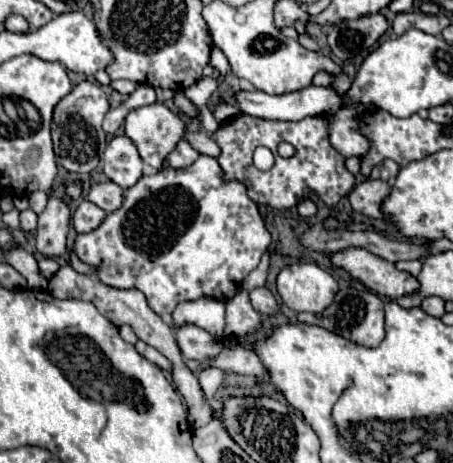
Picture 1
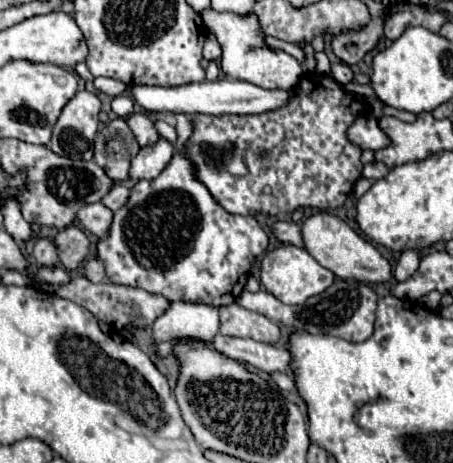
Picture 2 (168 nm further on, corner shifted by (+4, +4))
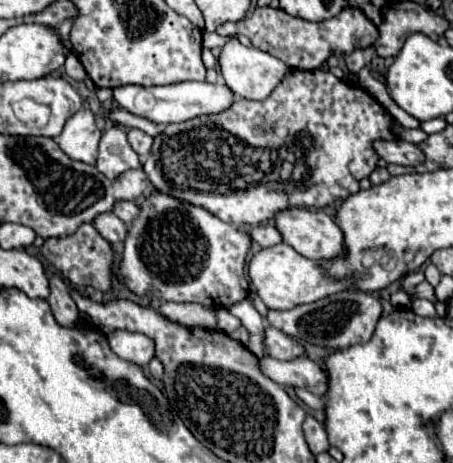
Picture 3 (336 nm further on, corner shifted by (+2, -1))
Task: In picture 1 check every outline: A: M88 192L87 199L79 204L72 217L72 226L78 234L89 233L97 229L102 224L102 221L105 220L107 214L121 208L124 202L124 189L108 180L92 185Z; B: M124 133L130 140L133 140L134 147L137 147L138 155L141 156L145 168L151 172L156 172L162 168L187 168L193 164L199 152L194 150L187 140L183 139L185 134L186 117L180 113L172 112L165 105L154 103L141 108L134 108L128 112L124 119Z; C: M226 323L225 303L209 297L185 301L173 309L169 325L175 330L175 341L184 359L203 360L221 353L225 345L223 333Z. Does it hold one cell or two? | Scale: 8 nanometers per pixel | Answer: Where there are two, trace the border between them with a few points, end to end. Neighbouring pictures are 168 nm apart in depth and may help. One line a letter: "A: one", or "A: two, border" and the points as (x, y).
A: two, border (87, 199), (98, 206), (108, 212)
B: two, border (182, 138), (167, 154), (163, 161), (163, 167)
C: two, border (175, 330), (183, 324), (196, 324), (222, 340)

